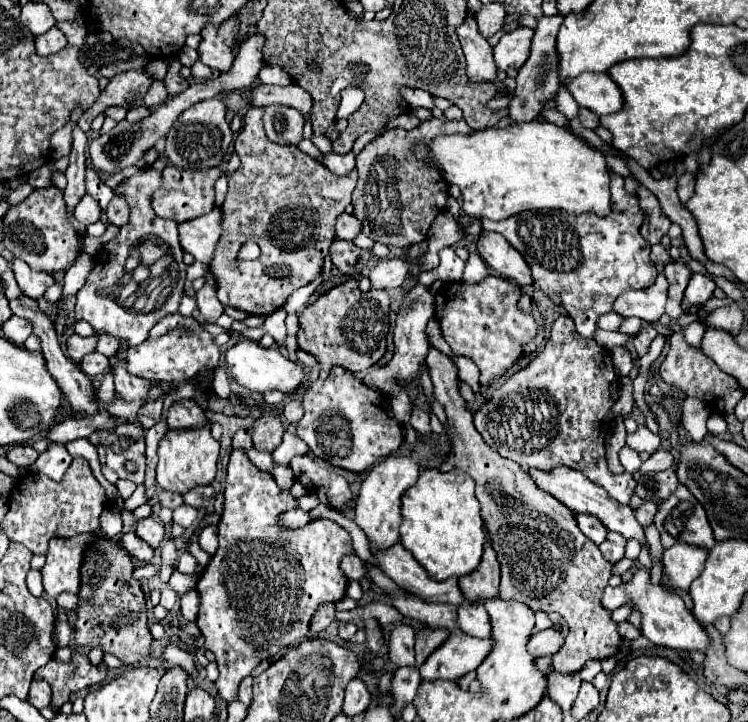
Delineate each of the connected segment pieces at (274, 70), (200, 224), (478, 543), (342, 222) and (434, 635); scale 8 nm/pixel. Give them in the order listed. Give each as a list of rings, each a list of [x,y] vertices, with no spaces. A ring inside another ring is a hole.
[[[266,65],[260,75],[258,75],[260,83],[268,83],[268,85],[290,85],[292,79],[290,75],[286,75],[286,71],[282,71],[282,67],[276,65]]]
[[[212,209],[208,215],[178,225],[182,249],[192,253],[194,259],[202,261],[204,265],[210,263],[214,245],[220,239],[220,219],[222,219],[220,209]]]
[[[424,469],[416,485],[402,495],[402,519],[400,541],[432,579],[444,581],[470,575],[478,567],[486,535],[480,503],[474,495],[474,479],[464,471],[452,469],[442,473],[438,469]]]
[[[342,213],[338,217],[338,221],[336,221],[336,237],[352,241],[360,233],[362,233],[362,223],[358,223],[358,219],[354,219],[354,213]]]
[[[422,629],[416,633],[416,667],[422,663],[448,639],[446,629]]]

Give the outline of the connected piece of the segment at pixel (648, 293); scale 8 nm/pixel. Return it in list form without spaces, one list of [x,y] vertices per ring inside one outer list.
[[[660,273],[656,283],[642,289],[642,291],[626,291],[614,301],[614,311],[624,315],[624,317],[640,317],[648,323],[656,323],[660,315],[664,313],[668,297],[668,283],[664,275]]]

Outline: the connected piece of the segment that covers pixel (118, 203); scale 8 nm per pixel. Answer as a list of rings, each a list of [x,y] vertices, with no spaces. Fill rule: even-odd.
[[[114,195],[114,199],[106,207],[106,215],[108,215],[110,223],[122,227],[130,217],[130,207],[128,207],[126,199],[122,199],[122,195]]]

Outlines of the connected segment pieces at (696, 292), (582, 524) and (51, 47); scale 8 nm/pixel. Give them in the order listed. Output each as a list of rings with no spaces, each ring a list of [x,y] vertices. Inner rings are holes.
[[[692,273],[690,283],[684,291],[684,299],[682,299],[682,307],[686,311],[690,311],[692,307],[700,307],[702,303],[706,303],[712,297],[712,291],[716,289],[716,283],[710,277]]]
[[[576,515],[576,521],[578,521],[578,527],[582,529],[582,533],[592,539],[594,543],[602,543],[602,539],[606,539],[608,531],[606,527],[602,527],[602,523],[598,523],[598,519],[590,517],[590,515]]]
[[[52,27],[44,35],[36,37],[36,53],[42,55],[42,57],[48,57],[48,55],[62,51],[66,45],[68,45],[66,35],[58,27]]]

